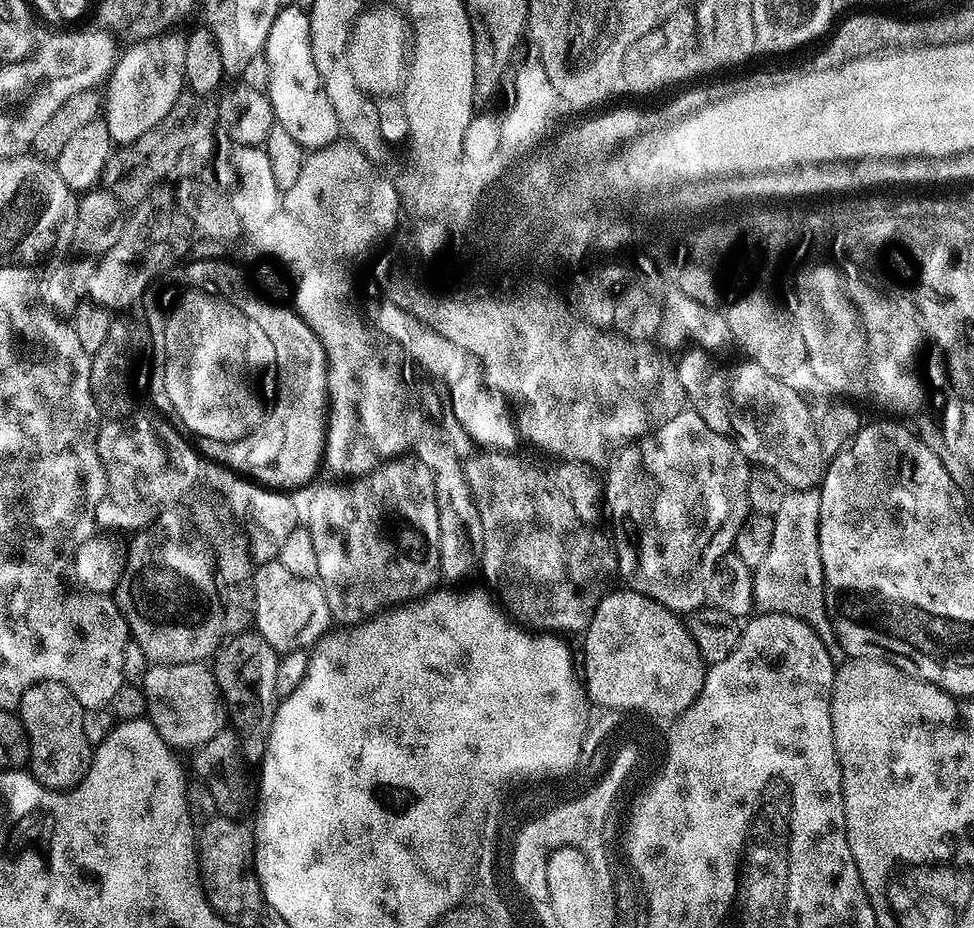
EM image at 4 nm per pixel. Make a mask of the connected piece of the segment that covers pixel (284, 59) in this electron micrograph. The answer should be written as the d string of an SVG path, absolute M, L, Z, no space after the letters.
M281 7L280 13L274 18L274 26L270 26L262 55L270 66L270 86L267 90L270 106L274 106L276 122L282 126L282 130L287 130L290 138L294 138L294 142L298 142L306 150L325 148L341 139L338 114L334 114L334 106L330 106L330 98L318 74L318 66L314 66L314 54L310 46L310 18L305 9Z

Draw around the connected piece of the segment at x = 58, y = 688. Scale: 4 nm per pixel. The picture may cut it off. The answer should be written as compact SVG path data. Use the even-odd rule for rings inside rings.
M43 680L26 694L22 694L18 715L30 742L30 758L27 767L30 775L43 788L53 788L56 792L67 792L69 788L76 788L82 782L84 775L92 765L94 746L86 742L86 734L82 731L84 707L62 686L62 682Z

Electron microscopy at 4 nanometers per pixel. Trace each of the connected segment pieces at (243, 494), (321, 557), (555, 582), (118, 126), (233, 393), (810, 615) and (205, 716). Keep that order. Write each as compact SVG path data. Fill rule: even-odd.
M209 467L206 472L206 480L213 484L215 491L219 493L228 509L232 512L232 518L242 529L244 537L248 540L248 555L257 565L265 564L279 557L282 550L282 542L290 538L290 534L301 523L302 512L296 509L296 504L291 500L289 493L284 490L266 488L255 480L237 476L226 468Z
M392 458L379 466L372 468L370 472L353 479L353 484L324 484L321 488L311 489L312 497L308 500L308 512L306 508L306 526L310 530L310 539L314 542L314 555L318 558L318 574L322 590L326 594L326 606L330 606L330 614L333 621L340 626L360 624L369 616L389 608L395 608L398 604L407 604L409 600L418 600L420 597L433 591L441 579L439 564L439 522L438 502L435 498L435 482L429 470L422 461L417 458Z
M507 451L480 453L481 456L465 463L464 470L485 530L482 569L489 582L496 584L499 603L511 619L529 630L545 634L583 633L590 626L594 610L613 587L612 579L615 581L618 576L613 541L605 533L604 537L595 532L592 524L582 522L574 514L574 506L563 487L530 461Z
M175 32L162 33L159 36L148 37L145 40L135 41L130 44L130 48L119 55L112 73L106 81L104 88L104 119L107 122L107 129L110 130L113 143L126 146L137 140L150 129L159 127L170 110L174 102L180 99L186 81L185 60L186 60L186 40L187 37L182 33Z
M204 290L185 291L181 295L184 297L181 300L179 297L167 313L168 321L162 337L165 352L162 366L166 370L166 394L170 394L175 419L180 419L193 432L193 437L237 440L251 432L262 416L262 408L260 412L260 404L256 401L255 394L248 389L247 382L239 376L239 372L243 368L264 368L267 364L269 367L274 361L274 346L270 338L266 338L262 326L246 318L246 314L242 314L242 310L238 310L235 303L219 295L212 295L216 294L209 294Z
M797 488L786 494L778 514L772 517L774 539L762 566L752 574L752 603L760 612L777 612L804 620L826 646L833 662L845 659L844 647L836 641L828 611L824 605L824 571L818 546L820 493L816 488Z
M203 663L160 664L149 667L143 685L148 703L147 719L169 748L201 748L226 724L226 709L215 680L215 673Z

